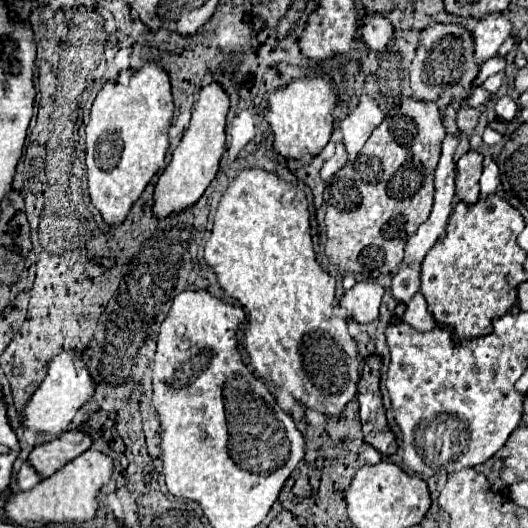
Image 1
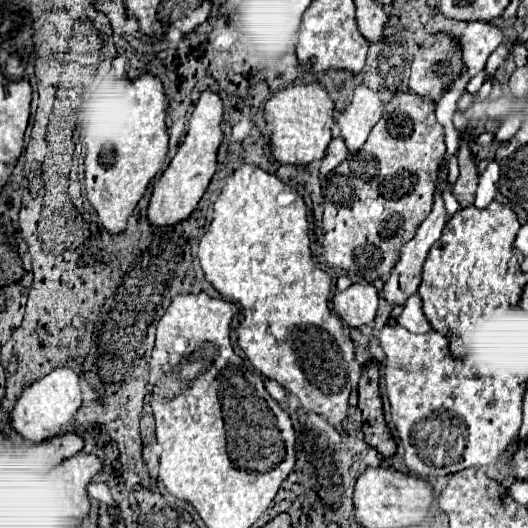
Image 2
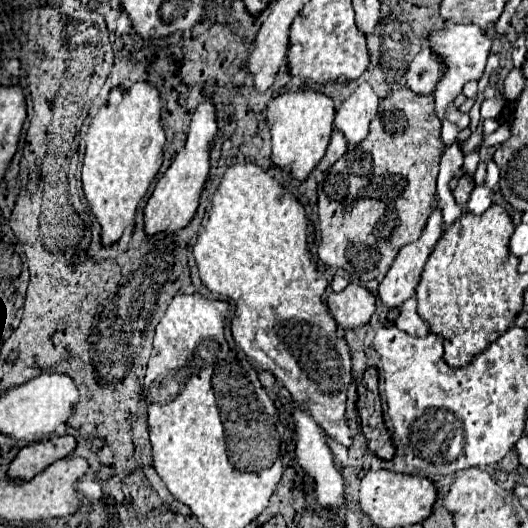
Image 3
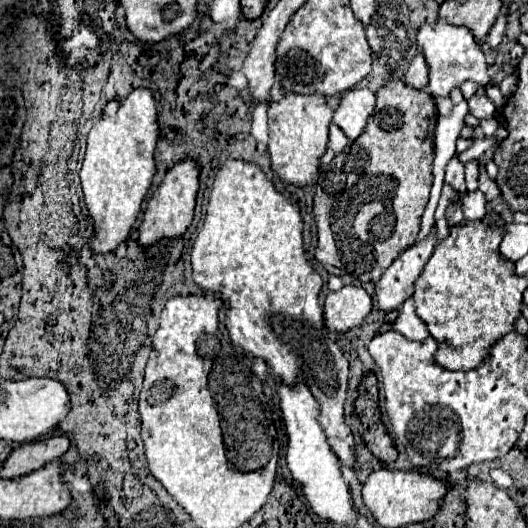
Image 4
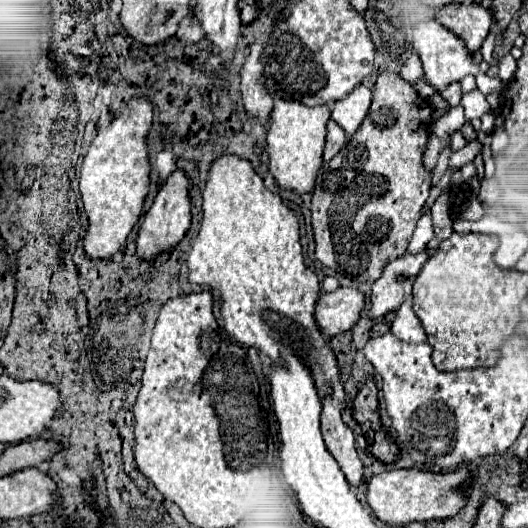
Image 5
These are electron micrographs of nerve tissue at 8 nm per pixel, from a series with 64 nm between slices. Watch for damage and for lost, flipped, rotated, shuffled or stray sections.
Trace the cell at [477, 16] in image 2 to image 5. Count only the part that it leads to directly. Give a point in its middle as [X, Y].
[472, 22]

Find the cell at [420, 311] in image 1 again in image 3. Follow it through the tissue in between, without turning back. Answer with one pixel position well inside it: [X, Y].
[409, 321]

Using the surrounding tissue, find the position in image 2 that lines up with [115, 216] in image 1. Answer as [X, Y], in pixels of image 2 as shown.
[115, 216]

